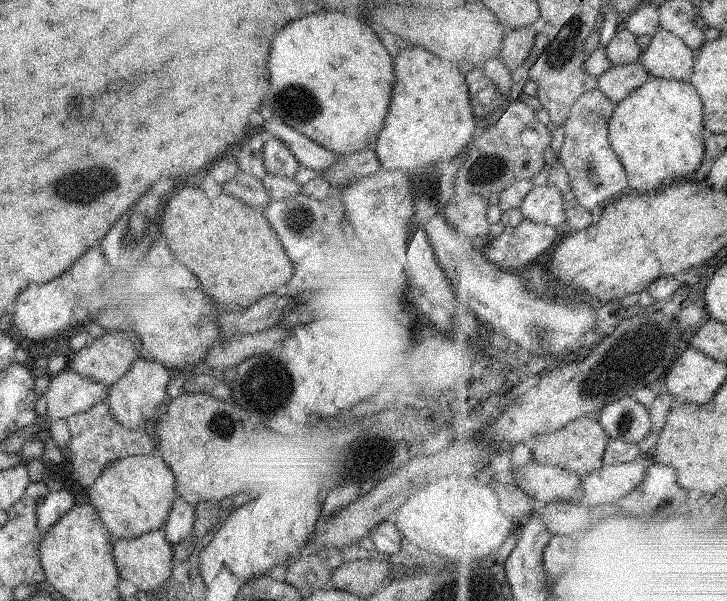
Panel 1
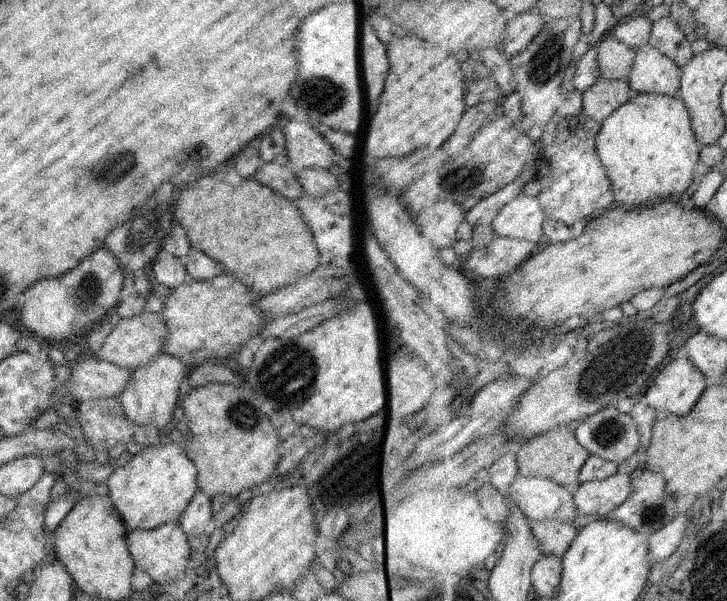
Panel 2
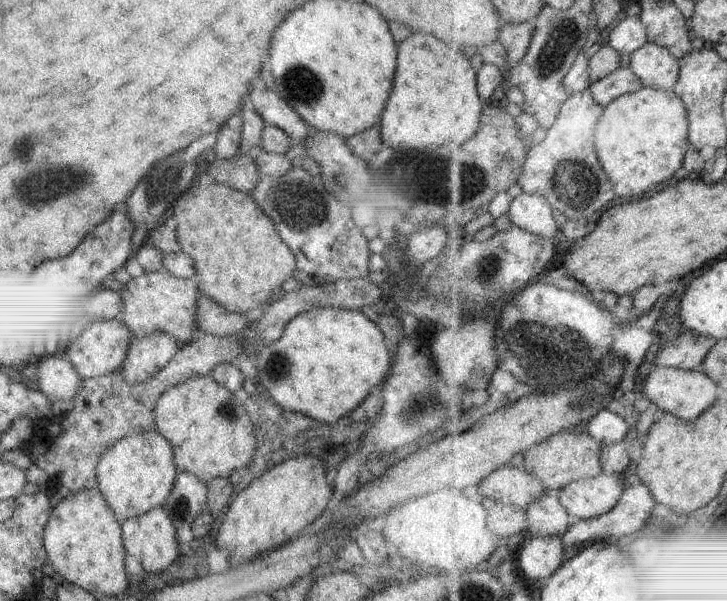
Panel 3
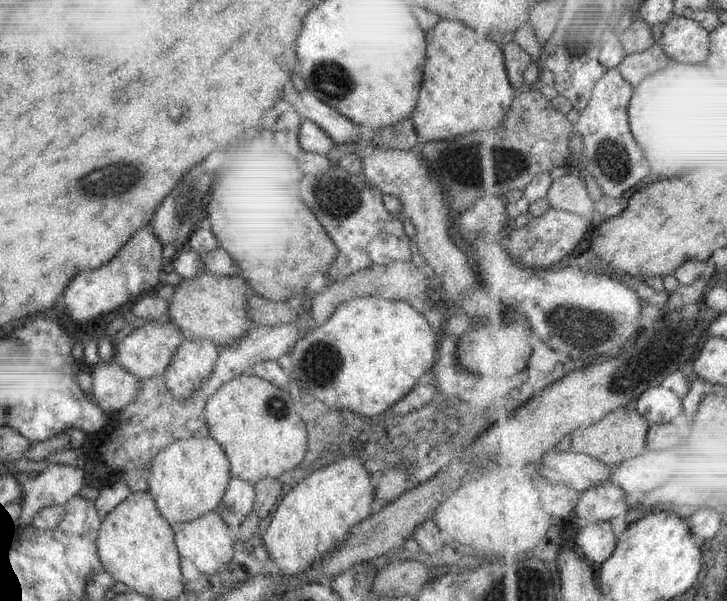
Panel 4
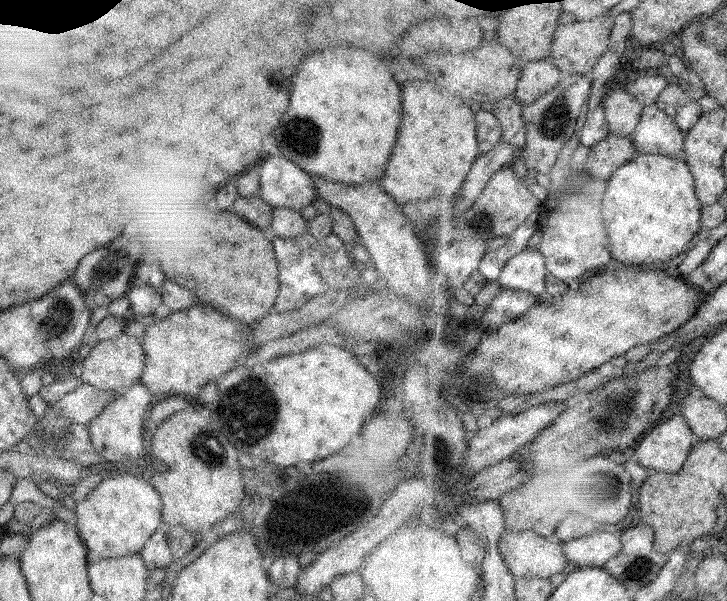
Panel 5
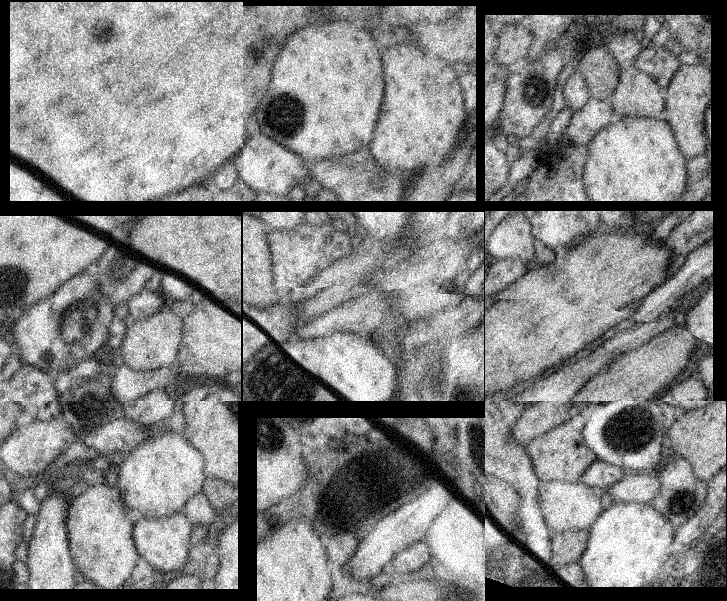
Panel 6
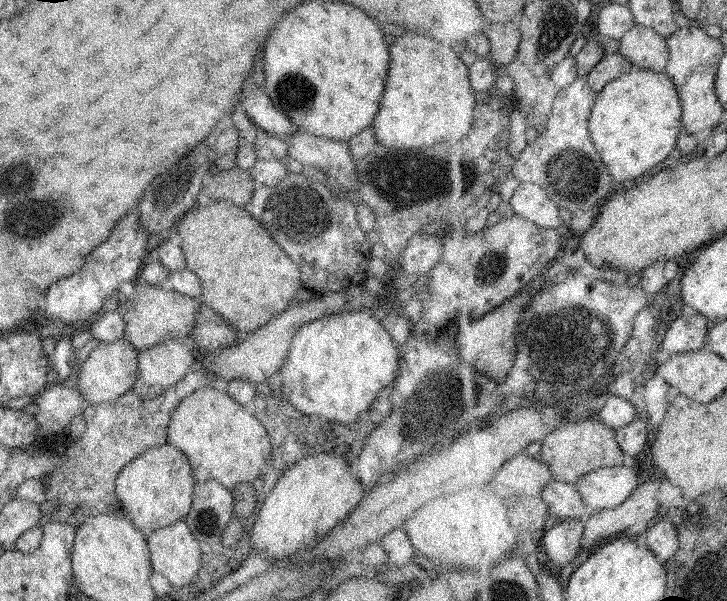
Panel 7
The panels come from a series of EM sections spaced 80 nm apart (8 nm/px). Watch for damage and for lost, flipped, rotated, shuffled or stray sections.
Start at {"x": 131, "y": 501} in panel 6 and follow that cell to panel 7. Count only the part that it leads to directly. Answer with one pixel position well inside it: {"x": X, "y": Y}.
{"x": 155, "y": 490}

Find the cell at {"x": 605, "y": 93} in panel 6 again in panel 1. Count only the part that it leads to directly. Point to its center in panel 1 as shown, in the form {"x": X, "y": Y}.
{"x": 624, "y": 50}

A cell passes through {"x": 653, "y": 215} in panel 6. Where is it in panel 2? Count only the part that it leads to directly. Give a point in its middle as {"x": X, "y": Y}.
{"x": 650, "y": 146}

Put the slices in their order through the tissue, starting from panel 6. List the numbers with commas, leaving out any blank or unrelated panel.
6, 5, 2, 1, 4, 3, 7

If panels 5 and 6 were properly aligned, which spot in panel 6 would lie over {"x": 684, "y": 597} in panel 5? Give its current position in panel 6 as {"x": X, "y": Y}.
{"x": 720, "y": 530}

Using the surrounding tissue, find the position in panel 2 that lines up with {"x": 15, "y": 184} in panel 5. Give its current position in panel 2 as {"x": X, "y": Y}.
{"x": 29, "y": 165}

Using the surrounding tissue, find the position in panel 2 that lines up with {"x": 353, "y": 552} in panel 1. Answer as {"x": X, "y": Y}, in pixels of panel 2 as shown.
{"x": 355, "y": 564}

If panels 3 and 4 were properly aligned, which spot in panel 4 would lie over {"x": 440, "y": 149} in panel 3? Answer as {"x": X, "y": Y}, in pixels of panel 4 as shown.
{"x": 472, "y": 134}

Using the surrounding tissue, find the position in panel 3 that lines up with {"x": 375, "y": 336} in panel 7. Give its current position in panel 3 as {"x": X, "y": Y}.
{"x": 363, "y": 332}

